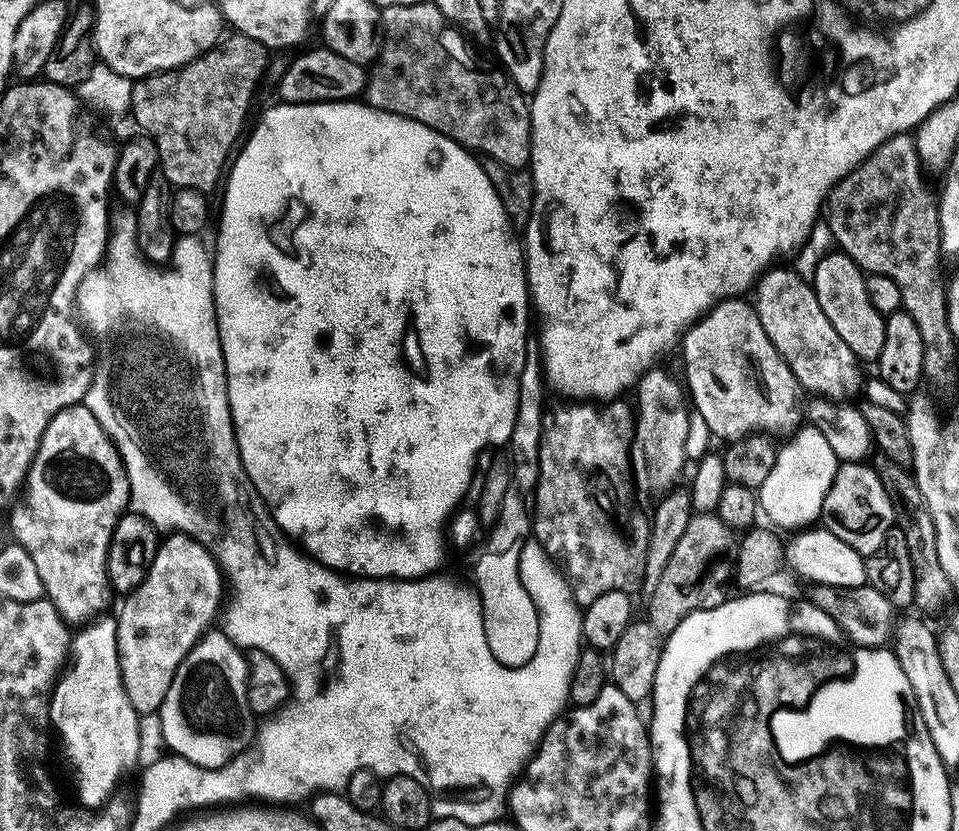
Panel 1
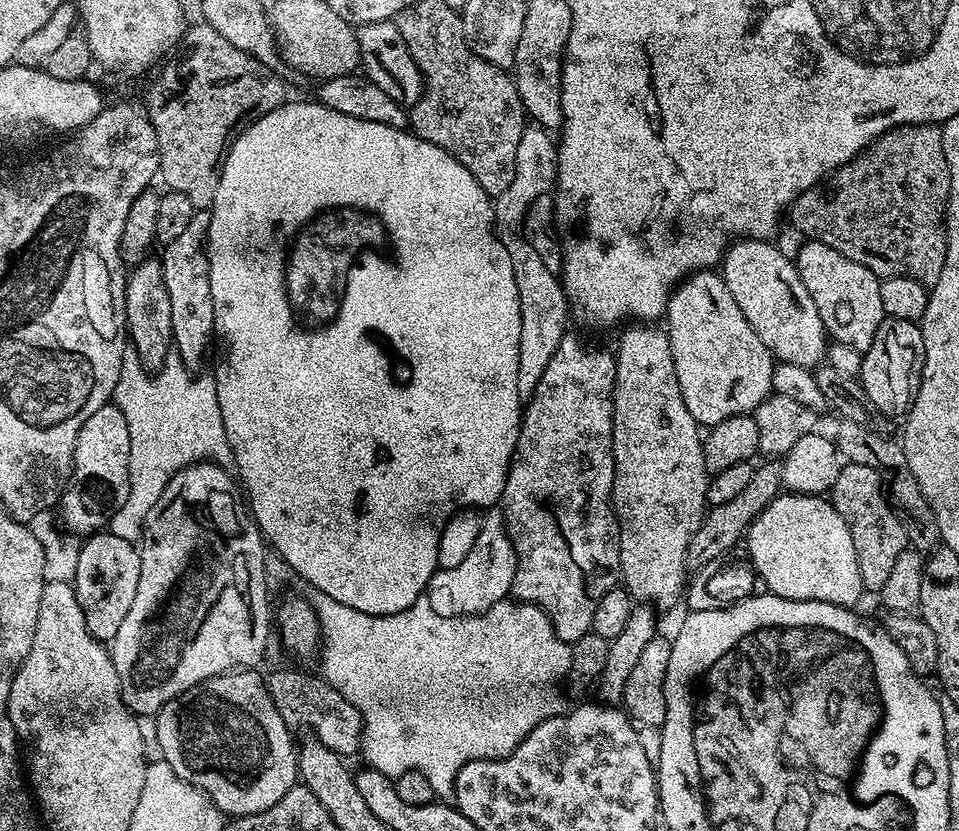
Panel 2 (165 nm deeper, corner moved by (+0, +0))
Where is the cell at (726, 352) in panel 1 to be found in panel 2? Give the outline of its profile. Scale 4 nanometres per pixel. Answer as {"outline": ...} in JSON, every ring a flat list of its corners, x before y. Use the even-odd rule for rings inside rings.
{"outline":[[705,270,694,272,691,276,681,280,676,285,676,291,672,293,672,297,668,299,667,320,666,331,670,338,670,350,674,358,674,370,678,374,678,386,682,390,682,398,686,402,686,410,690,410,690,414,695,418,697,425,711,426,722,422,728,416,742,416,755,413,756,407,773,391,776,364,774,363,772,352,764,345,762,338,758,338,758,334,754,334,750,322,746,322,746,314,742,314,738,302,734,302,734,294,730,294,730,286,726,286,723,275,717,274,712,270]]}

